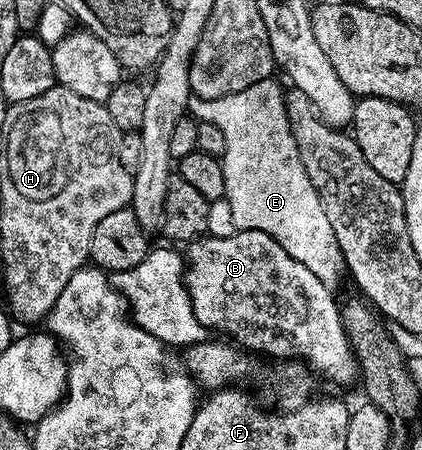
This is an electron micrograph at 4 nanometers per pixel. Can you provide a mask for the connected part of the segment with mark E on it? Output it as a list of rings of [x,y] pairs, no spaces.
[[[274,79],[252,83],[250,87],[218,99],[190,98],[189,112],[198,121],[216,123],[220,131],[224,131],[226,150],[220,158],[224,171],[225,198],[232,207],[233,222],[237,230],[251,229],[264,231],[292,255],[292,259],[300,259],[324,287],[332,291],[344,281],[344,262],[342,252],[336,243],[336,235],[332,231],[332,223],[328,223],[328,215],[324,215],[324,207],[316,195],[316,187],[308,179],[308,171],[304,171],[304,163],[300,163],[300,151],[296,151],[296,139],[292,139],[292,131],[288,127],[286,108],[284,107],[284,89]]]

